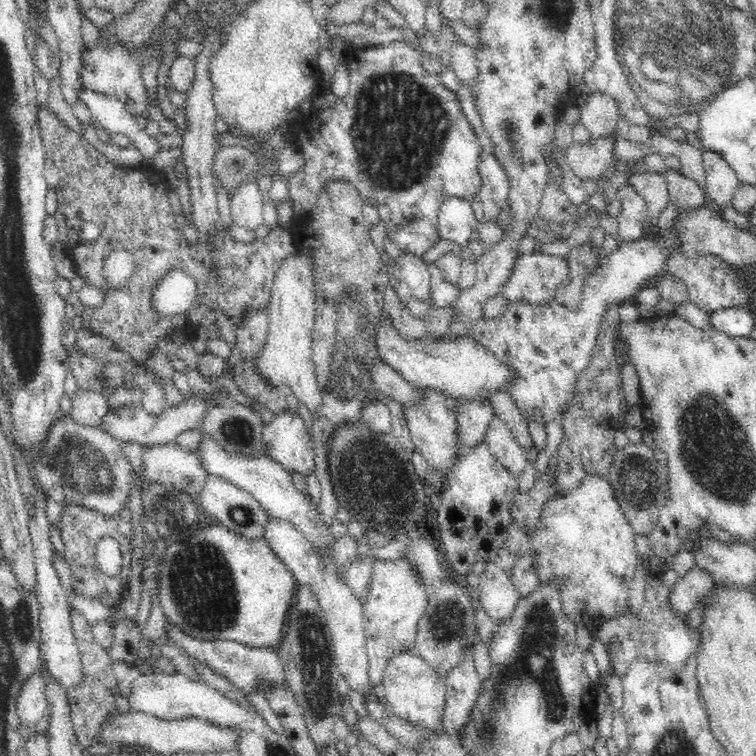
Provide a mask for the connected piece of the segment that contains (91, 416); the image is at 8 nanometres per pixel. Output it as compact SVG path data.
M78 388L72 400L72 409L68 416L80 425L94 427L110 409L109 400L106 395L100 395L94 391L83 391Z

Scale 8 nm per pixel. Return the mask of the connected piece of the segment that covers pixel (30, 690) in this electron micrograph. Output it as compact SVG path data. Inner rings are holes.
M40 674L28 676L18 692L17 713L21 726L36 725L44 717L48 706L43 676Z

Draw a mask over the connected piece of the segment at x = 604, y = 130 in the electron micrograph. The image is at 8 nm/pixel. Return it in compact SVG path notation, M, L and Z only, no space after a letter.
M592 93L579 104L580 118L591 138L610 136L617 133L618 116L620 114L616 101L611 96L602 93Z

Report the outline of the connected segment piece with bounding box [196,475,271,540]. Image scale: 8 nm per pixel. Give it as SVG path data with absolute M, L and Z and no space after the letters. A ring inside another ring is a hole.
M210 475L207 478L203 496L196 503L204 518L212 518L212 521L221 523L232 532L250 540L256 540L264 536L267 522L271 518L249 492L214 475Z

